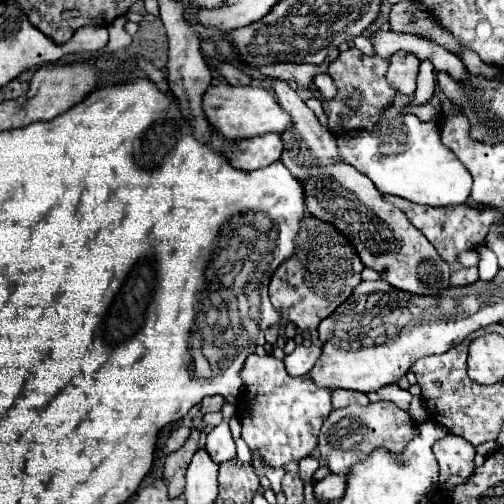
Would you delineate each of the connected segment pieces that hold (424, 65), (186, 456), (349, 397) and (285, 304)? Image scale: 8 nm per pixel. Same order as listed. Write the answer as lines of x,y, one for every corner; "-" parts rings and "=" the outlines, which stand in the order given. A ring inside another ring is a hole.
422,61
420,63
420,73
418,73
418,87
416,87
412,105
426,103
432,97
434,87
436,87
436,81
434,81
434,65
430,61
=
192,429
194,433
188,437
188,441
182,445
182,449
178,449
176,453
170,453
166,457
166,465
164,465
164,479
168,481
168,491
170,497
178,497
184,491
184,475
186,475
186,467
190,465
190,459
194,457
194,453
198,451
198,439
200,439
200,431
=
334,389
332,391
332,405
334,409
342,409
342,407
348,407
352,403
358,403
358,405
366,405
370,403
368,397
360,391
346,391
346,389
=
304,215
294,255
276,269
270,281
270,301
280,313
280,325
292,321
300,329
316,329
322,319
332,315
332,311
352,295
354,287
362,281
362,269
364,265
354,245
332,223

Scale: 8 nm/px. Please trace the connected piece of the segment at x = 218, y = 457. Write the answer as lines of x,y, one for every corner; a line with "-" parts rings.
226,402
222,411
224,411
224,421
218,427
214,427
206,439
206,449
208,449
210,457
214,459
214,463
224,463
228,459
236,457
236,445
232,439
230,427
228,427
228,419
232,417
232,413
236,414
236,407

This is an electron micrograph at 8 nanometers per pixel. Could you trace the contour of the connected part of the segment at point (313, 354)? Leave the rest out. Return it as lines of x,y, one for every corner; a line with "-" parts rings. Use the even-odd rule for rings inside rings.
298,345
290,355
284,357
284,365
286,365
286,371
292,377
300,377
306,375
312,369
312,365
316,363
318,357
320,357
320,347

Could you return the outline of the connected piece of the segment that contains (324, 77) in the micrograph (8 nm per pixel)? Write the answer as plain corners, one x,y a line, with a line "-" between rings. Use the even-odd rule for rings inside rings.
328,73
318,75
318,77
314,79
314,85
318,87
318,91
320,91
326,99
332,99
334,93
336,93
336,85
334,85
334,81
328,77

